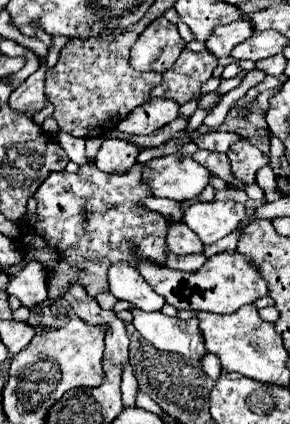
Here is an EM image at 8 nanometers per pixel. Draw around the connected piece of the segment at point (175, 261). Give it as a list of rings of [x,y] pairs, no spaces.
[[[170,254],[166,266],[168,268],[174,268],[174,270],[184,270],[184,272],[196,272],[204,262],[206,262],[206,256],[204,254],[198,254],[198,256],[178,256],[178,254]]]

